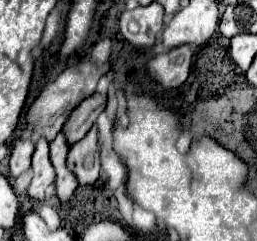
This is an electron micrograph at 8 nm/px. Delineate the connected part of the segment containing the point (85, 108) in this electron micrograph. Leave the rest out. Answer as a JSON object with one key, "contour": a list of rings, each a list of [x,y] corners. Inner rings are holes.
{"contour":[[[94,93],[90,97],[86,97],[66,119],[66,125],[62,127],[62,133],[66,133],[66,143],[74,145],[78,143],[88,129],[96,123],[96,117],[102,113],[102,109],[106,107],[106,97]]]}

